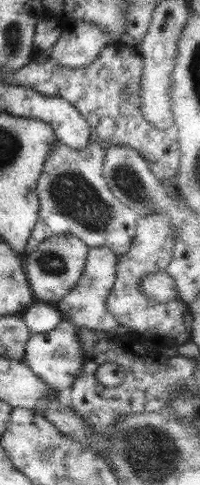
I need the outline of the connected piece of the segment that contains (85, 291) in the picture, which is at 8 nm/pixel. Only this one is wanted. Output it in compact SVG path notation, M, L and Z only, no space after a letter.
M107 247L89 248L86 267L78 283L68 295L59 299L55 306L64 315L64 319L75 323L79 328L98 331L115 331L119 325L116 318L108 311L106 299L116 279L117 255Z

